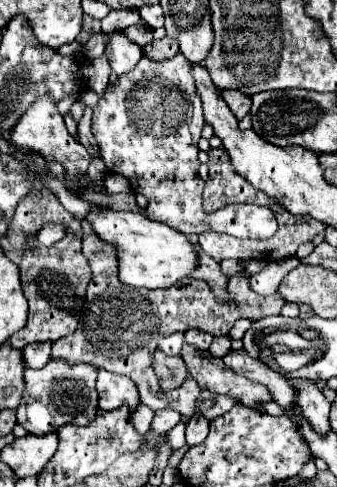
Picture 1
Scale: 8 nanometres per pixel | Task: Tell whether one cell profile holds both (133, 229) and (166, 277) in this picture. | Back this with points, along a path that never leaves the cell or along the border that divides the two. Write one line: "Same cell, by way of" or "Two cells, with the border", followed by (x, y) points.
Same cell, by way of (148, 233), (160, 280)

